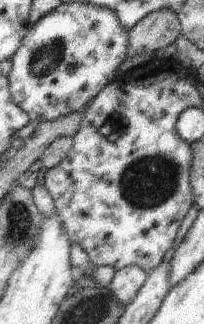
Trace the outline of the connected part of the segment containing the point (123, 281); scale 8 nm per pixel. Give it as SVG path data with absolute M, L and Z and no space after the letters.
M128 266L117 270L113 281L109 285L109 291L118 303L127 306L145 284L148 274L141 267Z

